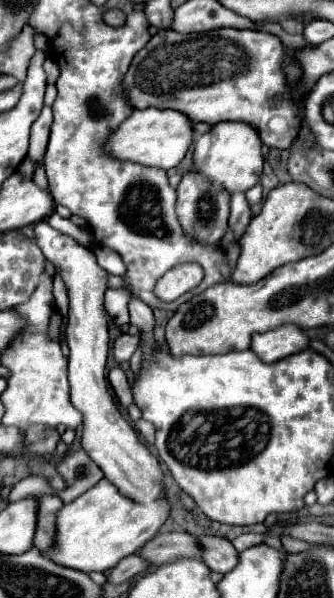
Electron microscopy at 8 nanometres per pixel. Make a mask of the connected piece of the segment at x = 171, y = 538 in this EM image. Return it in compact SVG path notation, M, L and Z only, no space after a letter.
M177 531L161 533L161 535L153 537L149 543L145 543L145 547L139 551L139 555L145 557L153 565L163 565L163 563L181 559L181 557L203 561L199 541L191 533L177 533Z

